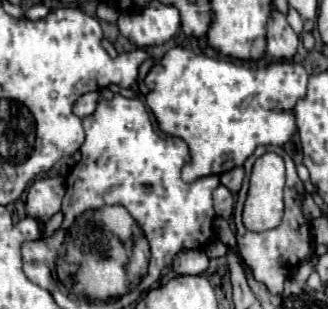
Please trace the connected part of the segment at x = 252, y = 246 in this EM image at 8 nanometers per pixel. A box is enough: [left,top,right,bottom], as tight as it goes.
[234,146,312,292]

